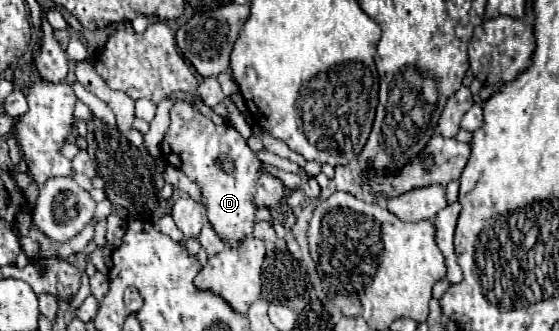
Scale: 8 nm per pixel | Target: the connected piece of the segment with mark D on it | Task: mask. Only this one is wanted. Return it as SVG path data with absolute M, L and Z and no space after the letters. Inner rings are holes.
M177 101L171 107L171 125L161 143L161 153L165 155L169 165L181 169L203 187L209 221L217 235L225 241L225 245L237 245L251 233L257 207L275 207L285 195L283 183L277 177L261 171L261 161L247 147L245 139L235 131L235 127L213 125L185 101ZM219 153L229 153L229 157L233 159L233 175L221 171L217 163Z

